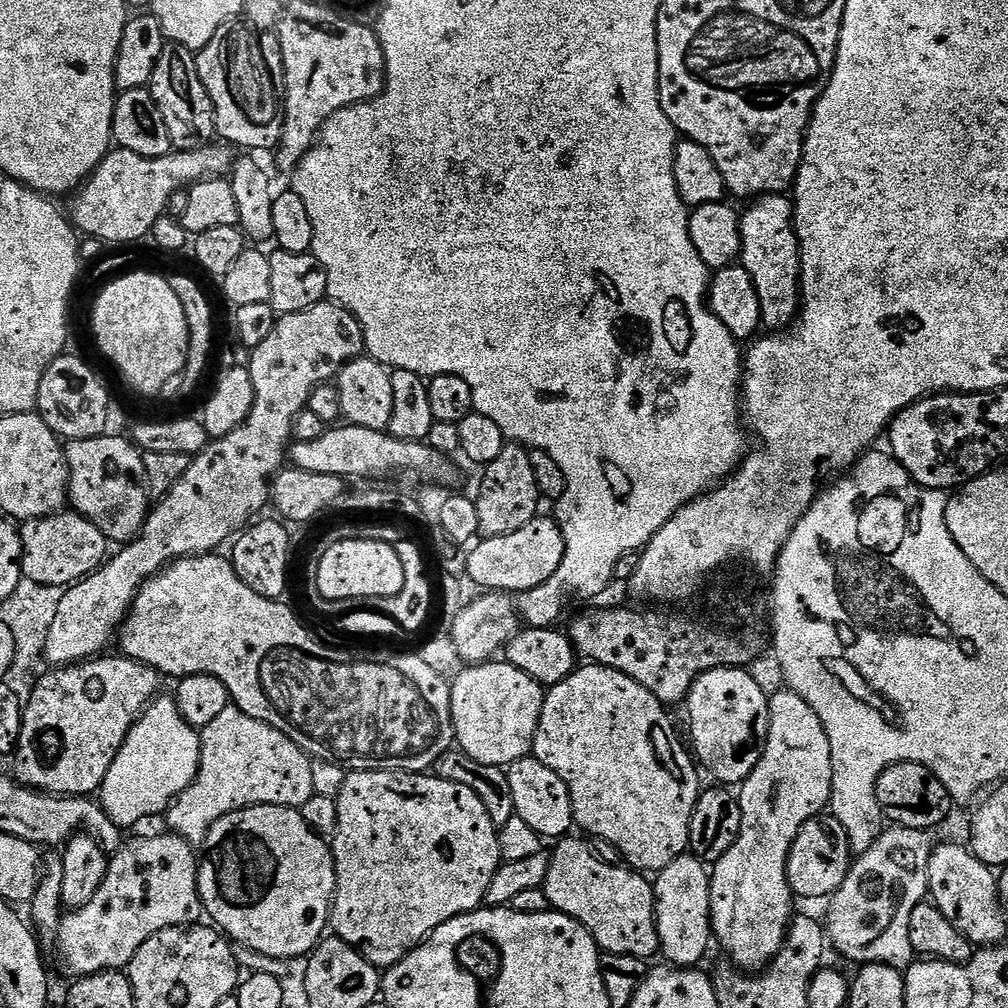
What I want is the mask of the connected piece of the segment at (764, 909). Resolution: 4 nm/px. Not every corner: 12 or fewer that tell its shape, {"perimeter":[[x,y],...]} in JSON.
{"perimeter":[[797,692],[768,702],[742,826],[711,869],[712,934],[741,970],[794,919],[794,838],[832,799],[830,738]]}

